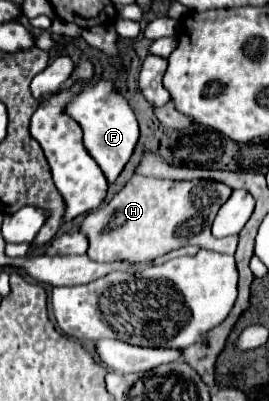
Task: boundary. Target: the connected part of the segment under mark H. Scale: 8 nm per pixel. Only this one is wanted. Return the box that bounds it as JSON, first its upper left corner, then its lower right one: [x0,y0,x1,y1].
[79,175,237,265]

